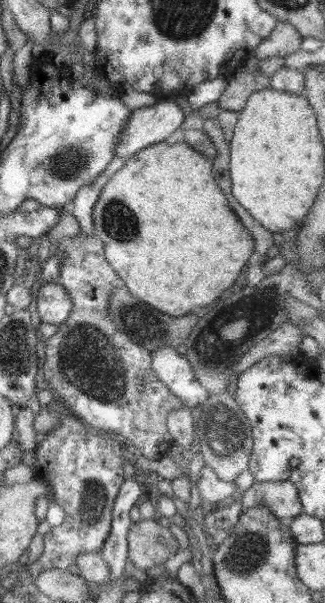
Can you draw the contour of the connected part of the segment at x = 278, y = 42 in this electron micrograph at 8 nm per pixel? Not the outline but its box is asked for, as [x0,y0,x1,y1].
[250,20,304,61]

